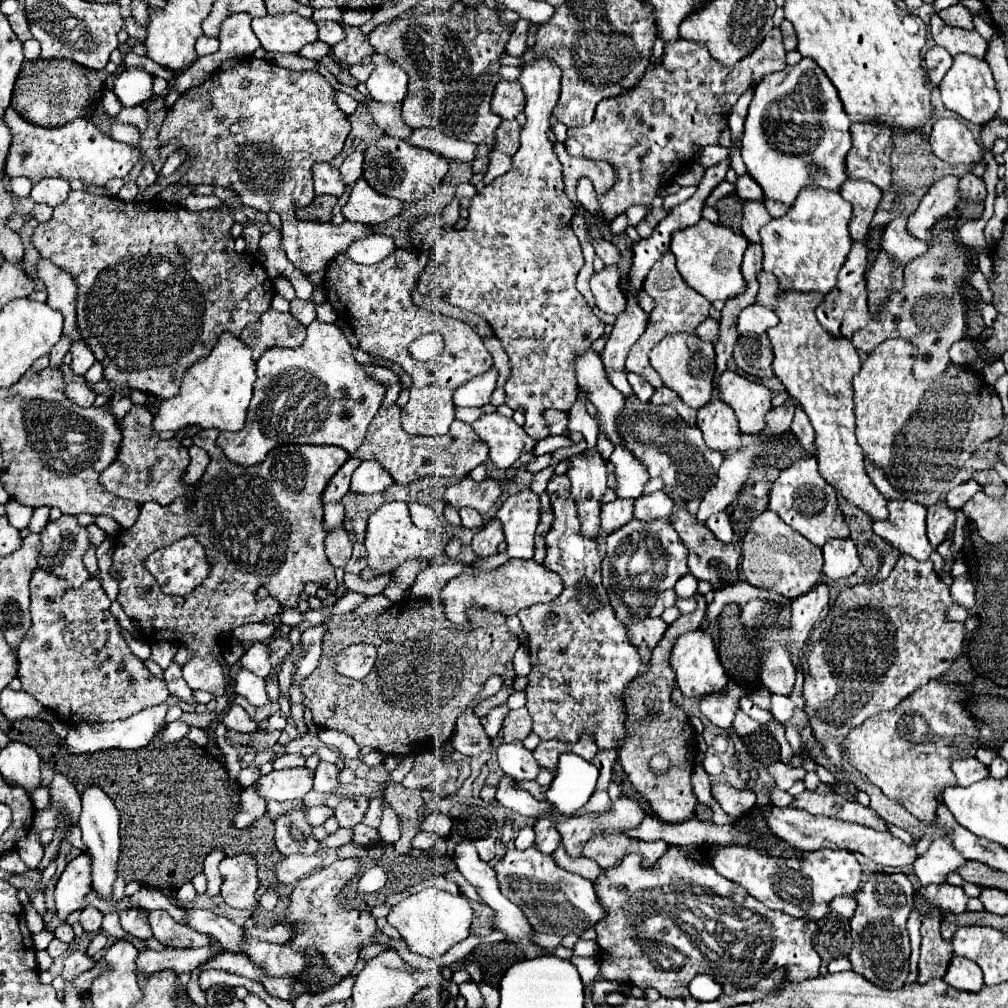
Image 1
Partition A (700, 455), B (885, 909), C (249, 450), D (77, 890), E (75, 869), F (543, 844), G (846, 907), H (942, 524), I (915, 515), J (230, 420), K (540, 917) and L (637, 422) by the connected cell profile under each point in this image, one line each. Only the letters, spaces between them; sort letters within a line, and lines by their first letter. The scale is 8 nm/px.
A L
B
C
D E
F
G
H
I
J
K

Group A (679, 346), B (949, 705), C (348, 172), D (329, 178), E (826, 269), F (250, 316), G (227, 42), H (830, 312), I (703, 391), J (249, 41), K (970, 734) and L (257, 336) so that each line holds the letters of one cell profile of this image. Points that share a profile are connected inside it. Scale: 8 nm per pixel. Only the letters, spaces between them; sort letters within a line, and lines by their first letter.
A I
B K
C
D
E
F
G J
H
L

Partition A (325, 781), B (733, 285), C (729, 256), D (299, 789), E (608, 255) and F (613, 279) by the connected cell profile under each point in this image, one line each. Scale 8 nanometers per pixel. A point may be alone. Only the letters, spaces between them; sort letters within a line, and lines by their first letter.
A
B C
D
E
F

